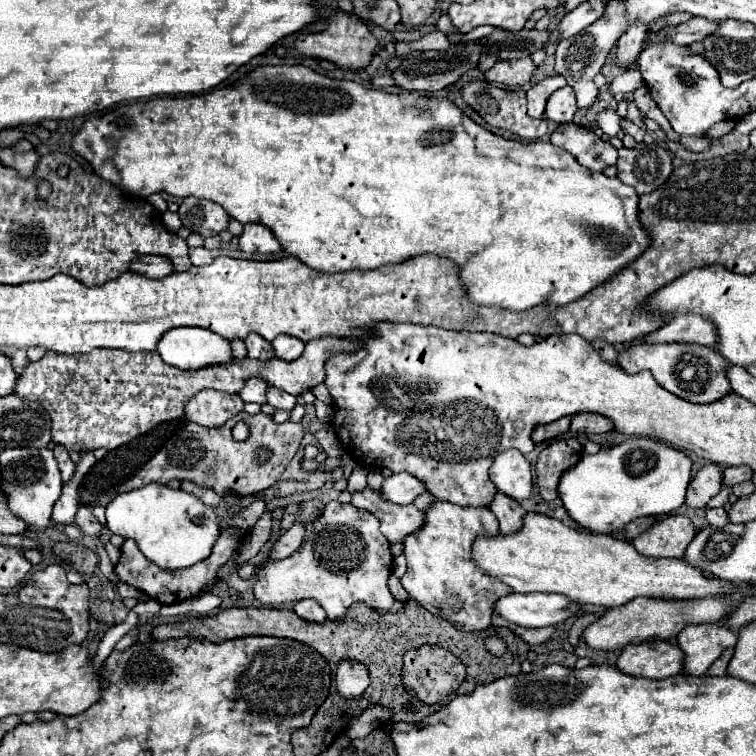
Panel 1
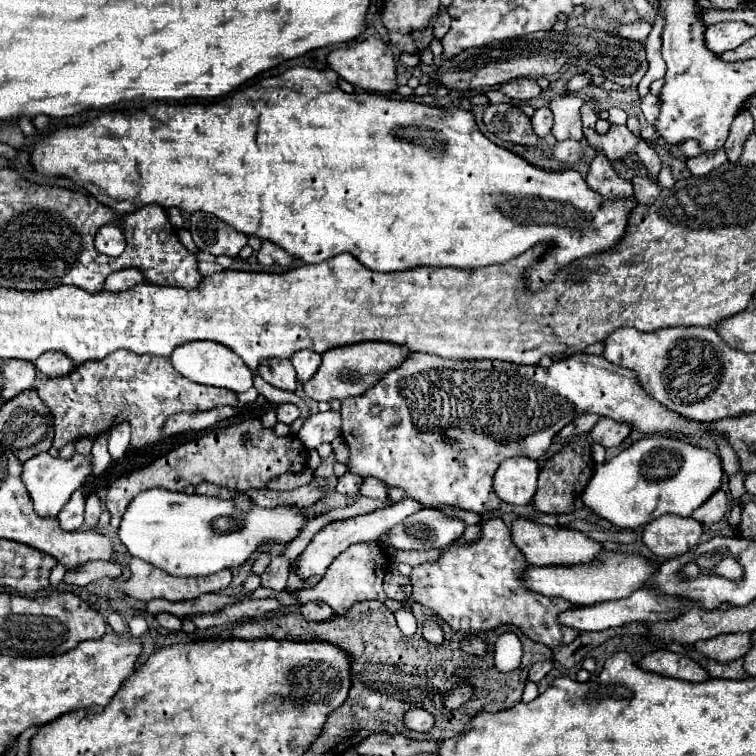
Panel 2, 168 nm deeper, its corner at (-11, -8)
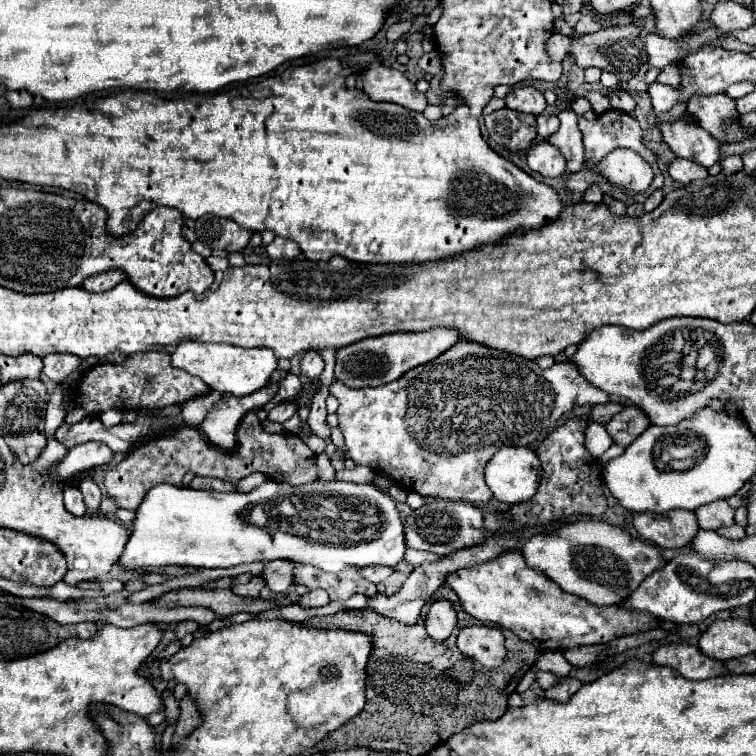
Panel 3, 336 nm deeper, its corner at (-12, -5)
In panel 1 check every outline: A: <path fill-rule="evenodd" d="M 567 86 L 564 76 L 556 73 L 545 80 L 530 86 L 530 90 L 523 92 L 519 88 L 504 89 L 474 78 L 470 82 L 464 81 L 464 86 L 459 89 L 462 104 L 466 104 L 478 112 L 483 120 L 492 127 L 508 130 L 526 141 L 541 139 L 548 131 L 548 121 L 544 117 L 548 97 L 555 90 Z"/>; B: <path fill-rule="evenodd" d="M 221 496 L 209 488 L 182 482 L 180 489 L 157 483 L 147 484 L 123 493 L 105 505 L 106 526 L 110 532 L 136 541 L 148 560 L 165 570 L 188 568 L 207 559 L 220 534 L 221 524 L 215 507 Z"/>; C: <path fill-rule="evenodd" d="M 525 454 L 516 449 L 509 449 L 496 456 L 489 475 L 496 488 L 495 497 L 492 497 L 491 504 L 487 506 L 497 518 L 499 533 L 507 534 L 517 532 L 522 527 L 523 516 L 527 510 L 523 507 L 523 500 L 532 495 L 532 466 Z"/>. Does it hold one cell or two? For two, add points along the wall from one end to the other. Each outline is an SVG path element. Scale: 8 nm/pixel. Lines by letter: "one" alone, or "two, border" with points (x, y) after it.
A: two, border (527, 93), (526, 111), (533, 117), (543, 117)
B: two, border (180, 489), (193, 493), (202, 501), (214, 507)
C: two, border (496, 491), (501, 491), (513, 497), (521, 504)

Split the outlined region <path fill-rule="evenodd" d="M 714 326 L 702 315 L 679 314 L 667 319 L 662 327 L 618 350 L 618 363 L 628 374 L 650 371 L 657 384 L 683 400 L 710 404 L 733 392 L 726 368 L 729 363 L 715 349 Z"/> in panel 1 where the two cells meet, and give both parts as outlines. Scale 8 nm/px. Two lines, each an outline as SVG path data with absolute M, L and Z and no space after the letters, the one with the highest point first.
M679 314L667 319L666 323L654 332L642 337L641 343L687 343L715 348L716 340L714 326L702 315Z
M633 341L618 350L618 363L628 374L650 371L657 384L683 400L696 404L710 404L733 392L726 368L729 363L715 348L698 344L646 344Z

